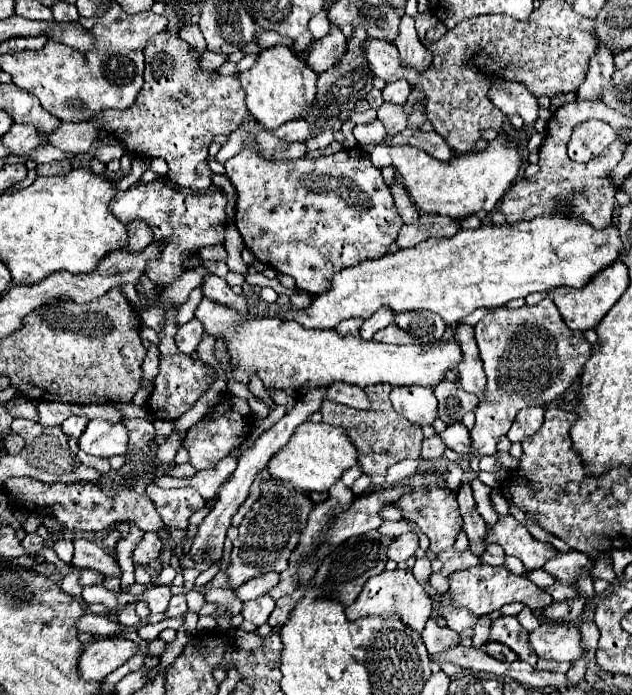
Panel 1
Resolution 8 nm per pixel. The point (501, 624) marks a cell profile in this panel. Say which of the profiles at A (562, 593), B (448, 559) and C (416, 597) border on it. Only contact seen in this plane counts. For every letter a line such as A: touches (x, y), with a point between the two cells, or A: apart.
A: apart
B: apart
C: apart

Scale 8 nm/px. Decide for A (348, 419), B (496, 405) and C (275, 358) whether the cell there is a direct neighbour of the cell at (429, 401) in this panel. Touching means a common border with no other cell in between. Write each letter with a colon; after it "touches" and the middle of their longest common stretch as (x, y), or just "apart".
A: touches (399, 412)
B: apart
C: touches (414, 384)

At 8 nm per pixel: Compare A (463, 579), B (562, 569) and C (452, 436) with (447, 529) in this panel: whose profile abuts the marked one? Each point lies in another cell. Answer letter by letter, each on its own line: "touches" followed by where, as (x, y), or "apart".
A: apart
B: apart
C: apart

